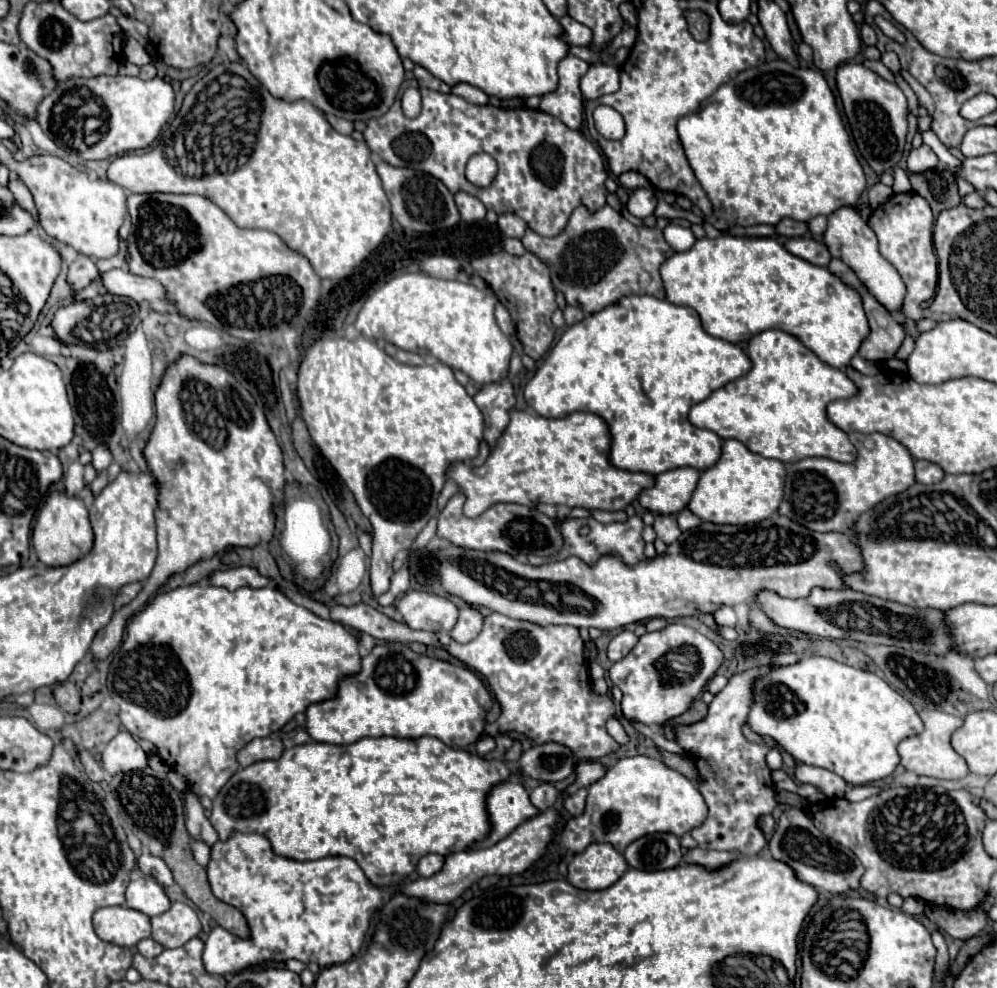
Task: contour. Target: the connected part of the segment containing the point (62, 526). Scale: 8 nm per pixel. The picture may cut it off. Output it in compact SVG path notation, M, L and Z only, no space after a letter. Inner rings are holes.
M52 492L40 510L32 532L32 544L38 558L46 566L64 566L88 554L92 542L94 542L94 532L84 502L76 496L68 496L66 492Z

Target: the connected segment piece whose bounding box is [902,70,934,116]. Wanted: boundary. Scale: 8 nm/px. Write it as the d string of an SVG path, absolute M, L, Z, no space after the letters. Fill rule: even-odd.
M902 70L902 78L912 86L912 90L916 92L916 96L918 96L918 106L924 106L926 108L926 112L928 112L928 116L932 116L932 112L934 112L934 100L932 100L932 96L908 74L908 72L904 72Z

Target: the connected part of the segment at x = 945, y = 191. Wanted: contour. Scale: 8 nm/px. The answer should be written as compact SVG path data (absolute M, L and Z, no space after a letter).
M938 166L932 170L926 170L922 174L910 174L912 190L928 200L934 216L938 216L946 208L954 208L960 204L958 184L956 178L946 166Z

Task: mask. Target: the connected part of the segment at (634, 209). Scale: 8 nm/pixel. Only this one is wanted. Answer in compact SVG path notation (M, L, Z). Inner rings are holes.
M636 188L630 194L626 208L632 216L648 218L648 216L652 216L656 204L658 204L658 200L656 200L656 194L654 194L654 188Z

